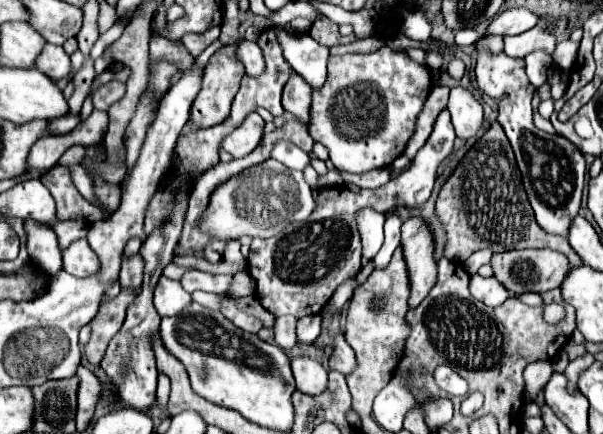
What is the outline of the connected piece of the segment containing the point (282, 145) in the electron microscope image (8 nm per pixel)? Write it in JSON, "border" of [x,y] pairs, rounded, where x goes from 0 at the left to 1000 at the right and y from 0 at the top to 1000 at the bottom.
{"border":[[[464,325],[458,329],[458,339],[451,343],[451,362],[461,366],[464,376],[471,376],[481,389],[494,389],[504,394],[514,380],[514,362],[511,353],[504,353],[498,339],[491,339],[481,325]]]}

